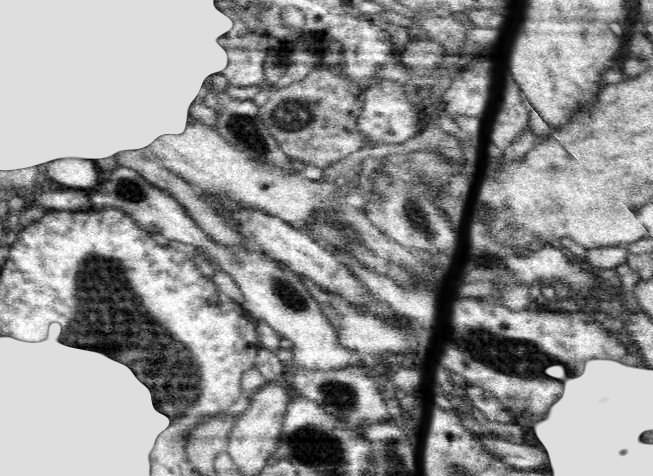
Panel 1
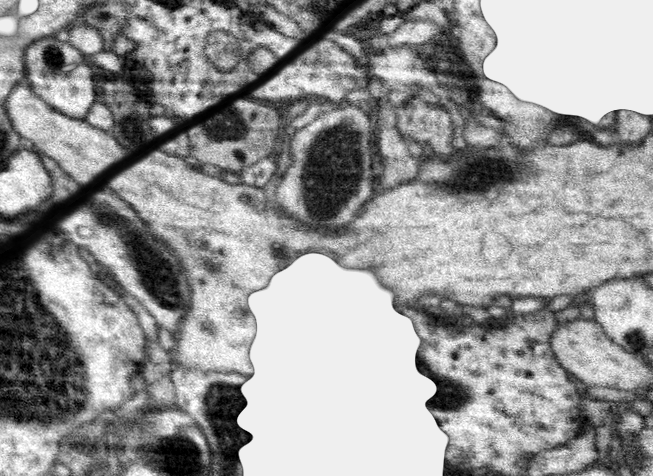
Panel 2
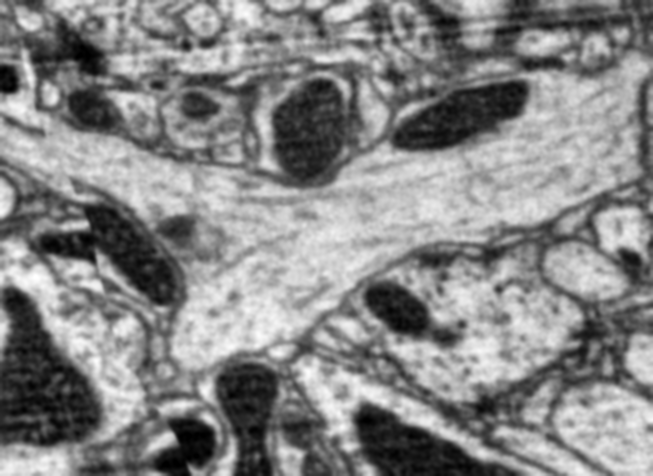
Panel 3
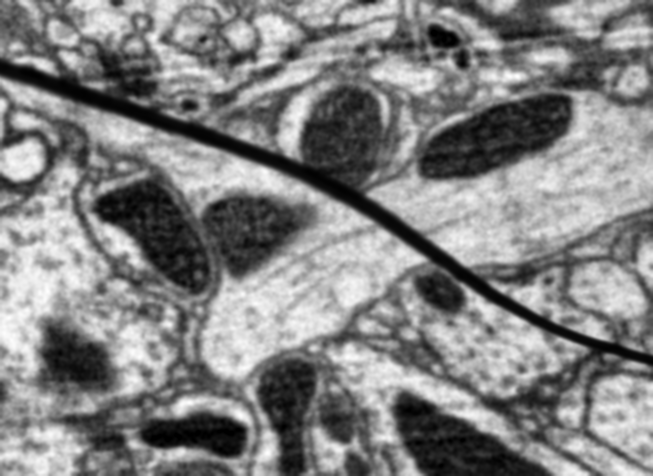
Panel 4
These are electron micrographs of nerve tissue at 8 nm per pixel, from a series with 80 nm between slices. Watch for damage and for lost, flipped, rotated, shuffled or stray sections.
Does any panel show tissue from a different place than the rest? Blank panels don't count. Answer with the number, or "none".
none

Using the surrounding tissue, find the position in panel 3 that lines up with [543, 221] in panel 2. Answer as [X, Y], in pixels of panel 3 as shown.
[521, 150]

